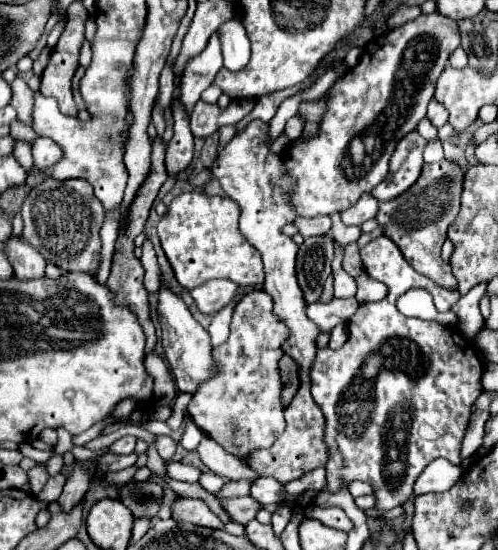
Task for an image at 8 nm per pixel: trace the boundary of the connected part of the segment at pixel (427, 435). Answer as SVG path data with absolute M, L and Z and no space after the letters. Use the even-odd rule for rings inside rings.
M380 236L362 248L364 270L378 282L388 286L388 294L380 302L360 304L358 312L348 322L348 340L340 350L320 348L314 360L312 376L312 396L320 404L326 416L326 444L330 448L330 460L326 464L328 488L338 490L342 482L362 480L374 488L376 510L390 512L402 506L412 496L412 486L418 474L434 460L446 458L452 464L462 464L462 440L470 422L470 408L482 394L482 360L474 352L474 344L468 342L454 328L446 328L438 322L426 322L418 318L406 318L398 312L396 300L410 288L426 288L439 312L450 310L458 302L460 294L432 282L430 278L418 274L402 256L398 246ZM404 404L408 412L396 412L396 406Z

